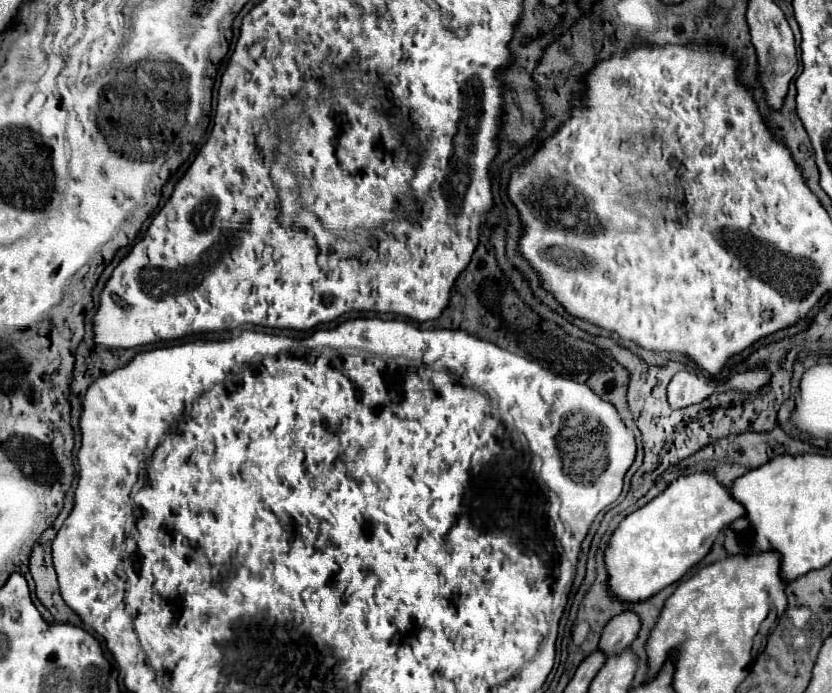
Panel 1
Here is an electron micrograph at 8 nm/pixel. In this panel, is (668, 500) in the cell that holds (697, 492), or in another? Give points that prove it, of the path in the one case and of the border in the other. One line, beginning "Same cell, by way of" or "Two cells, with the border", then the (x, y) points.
Same cell, by way of (679, 489)

